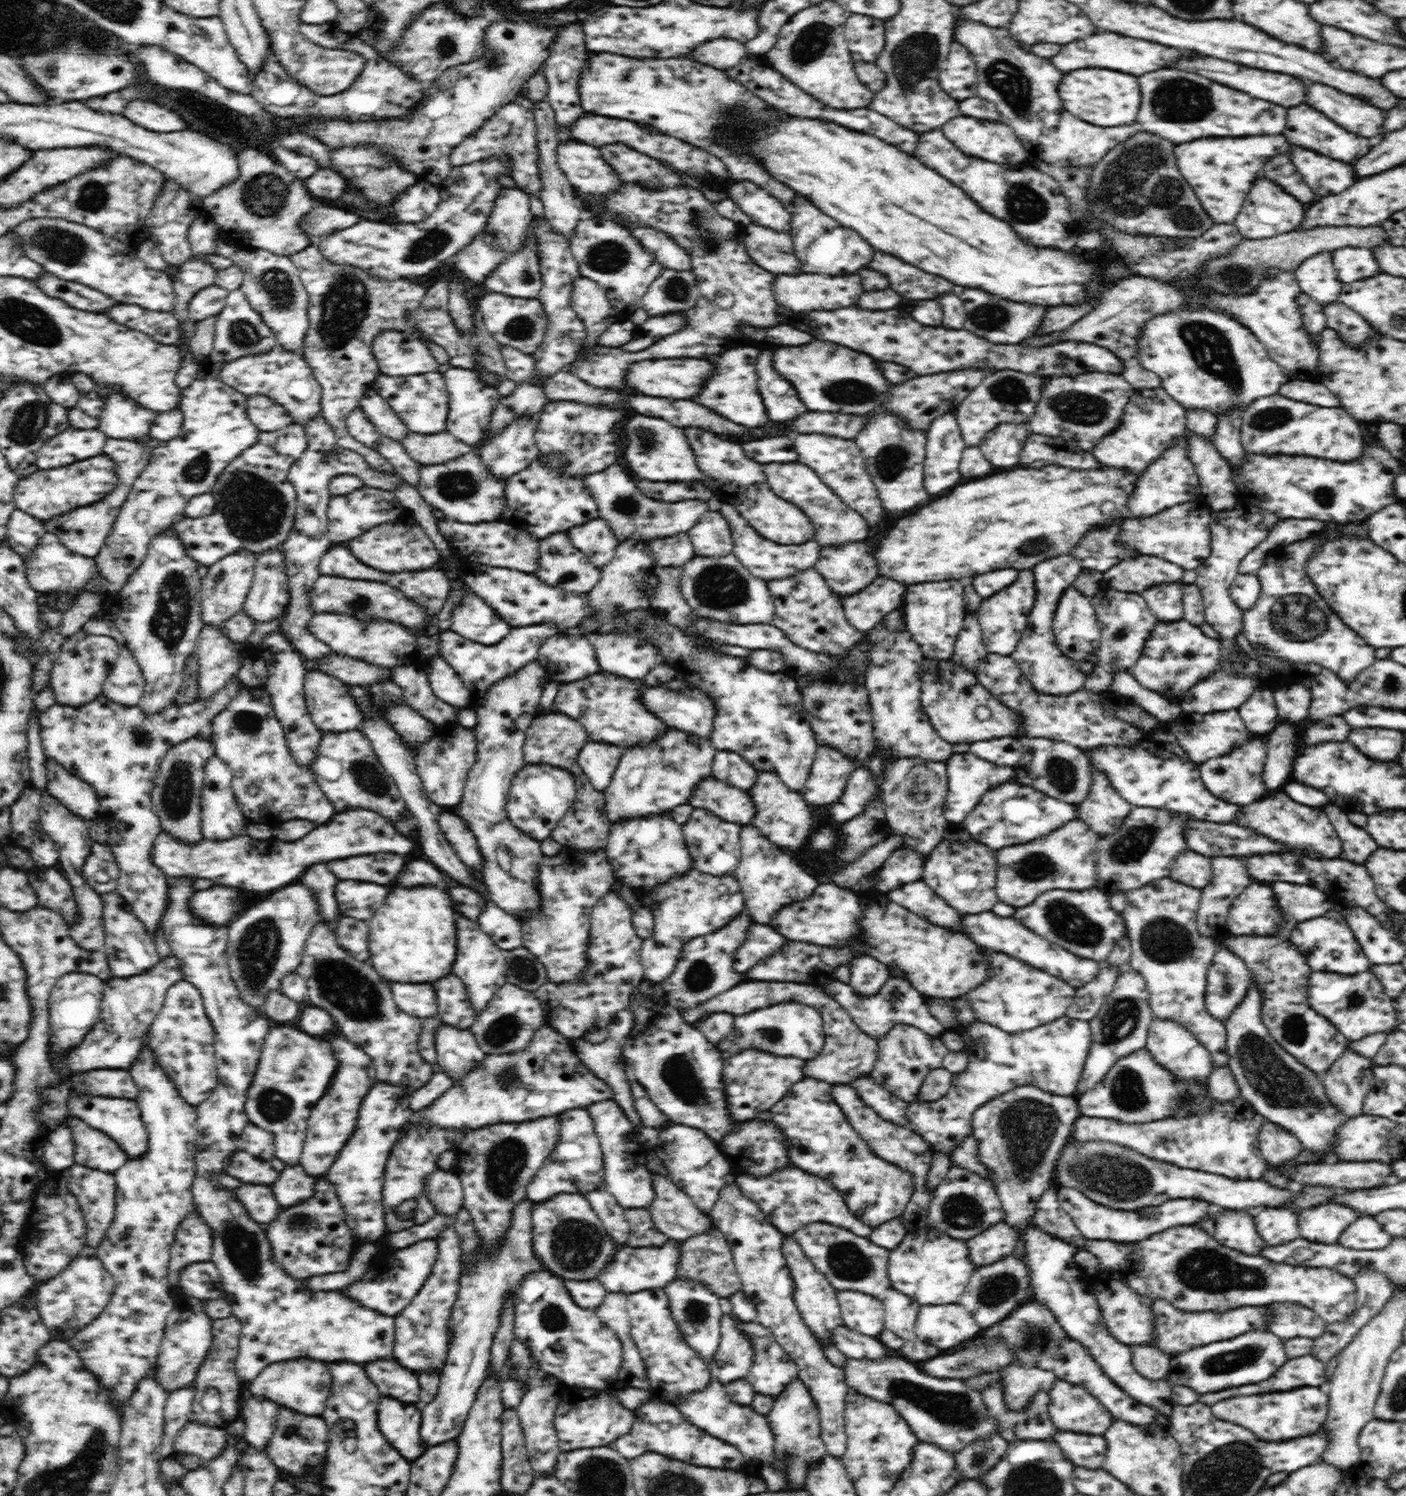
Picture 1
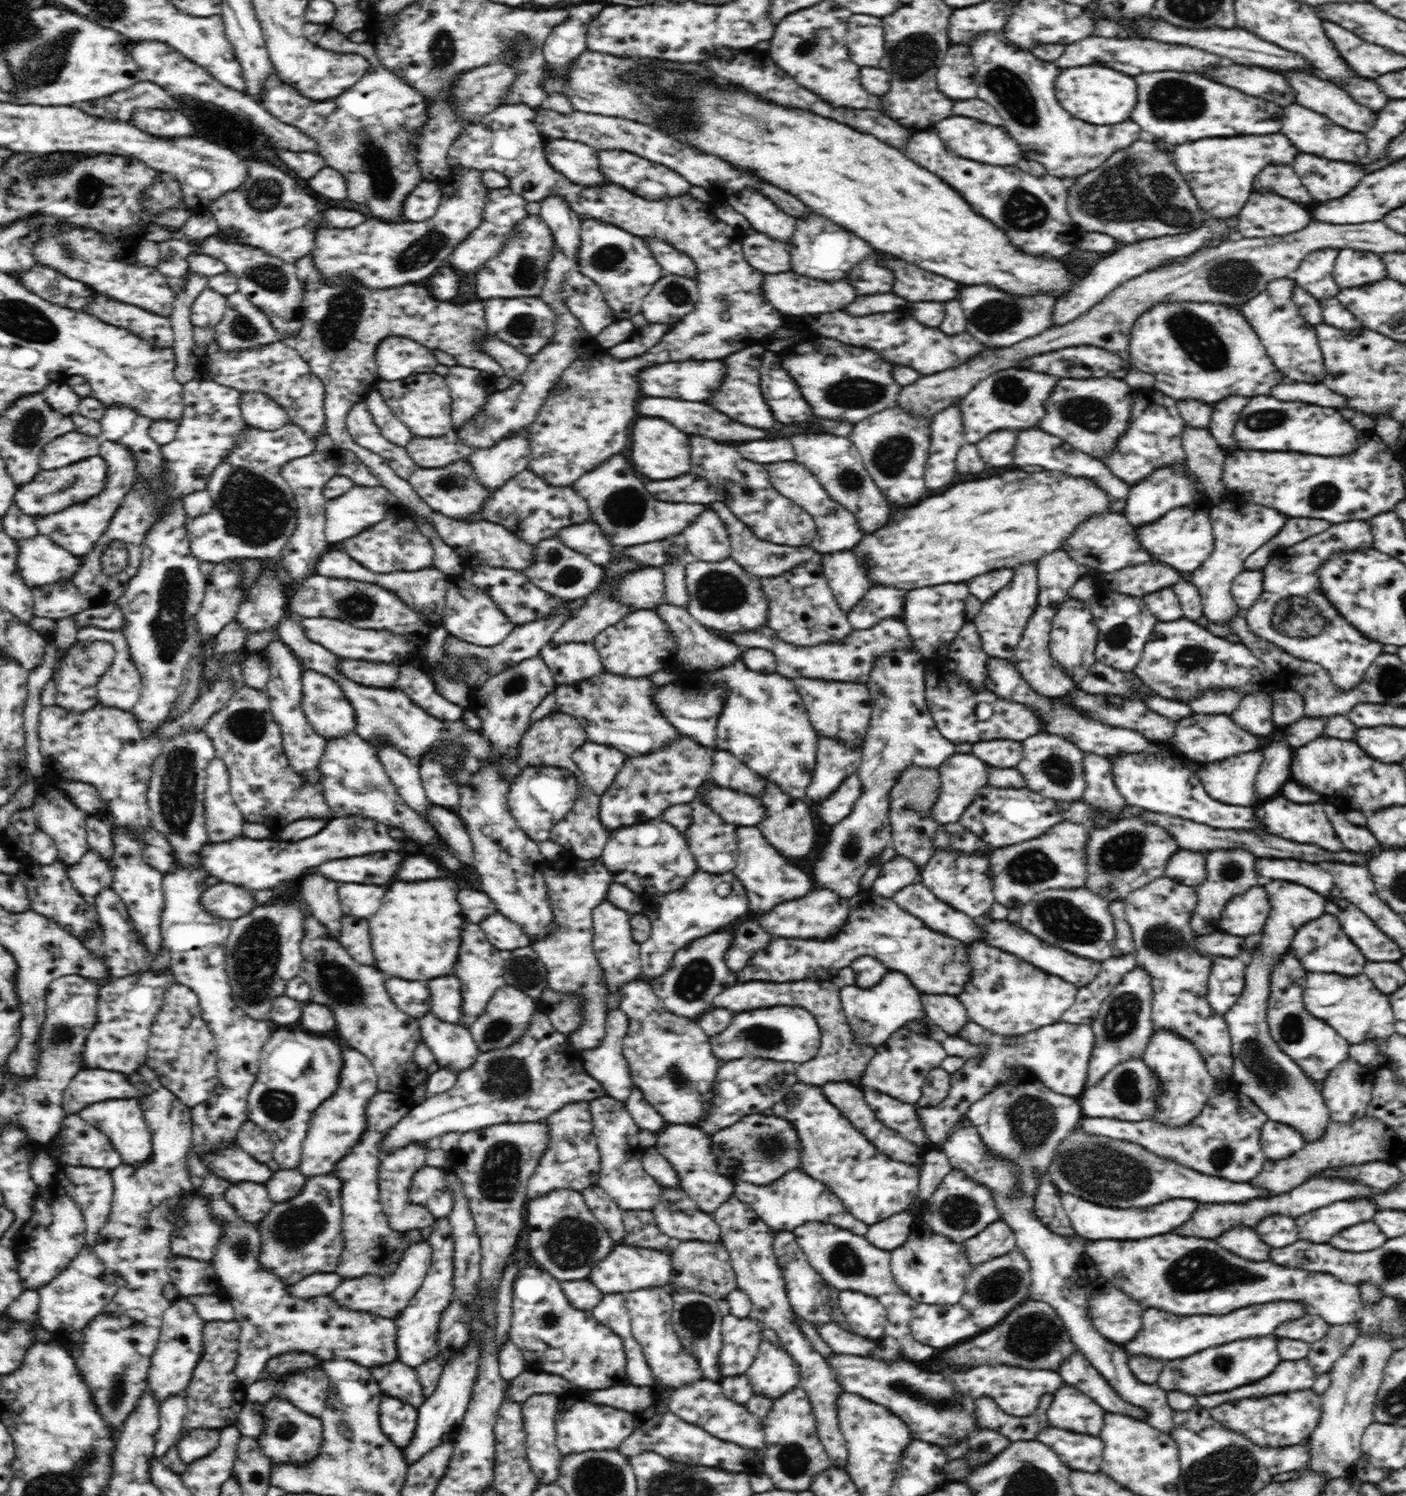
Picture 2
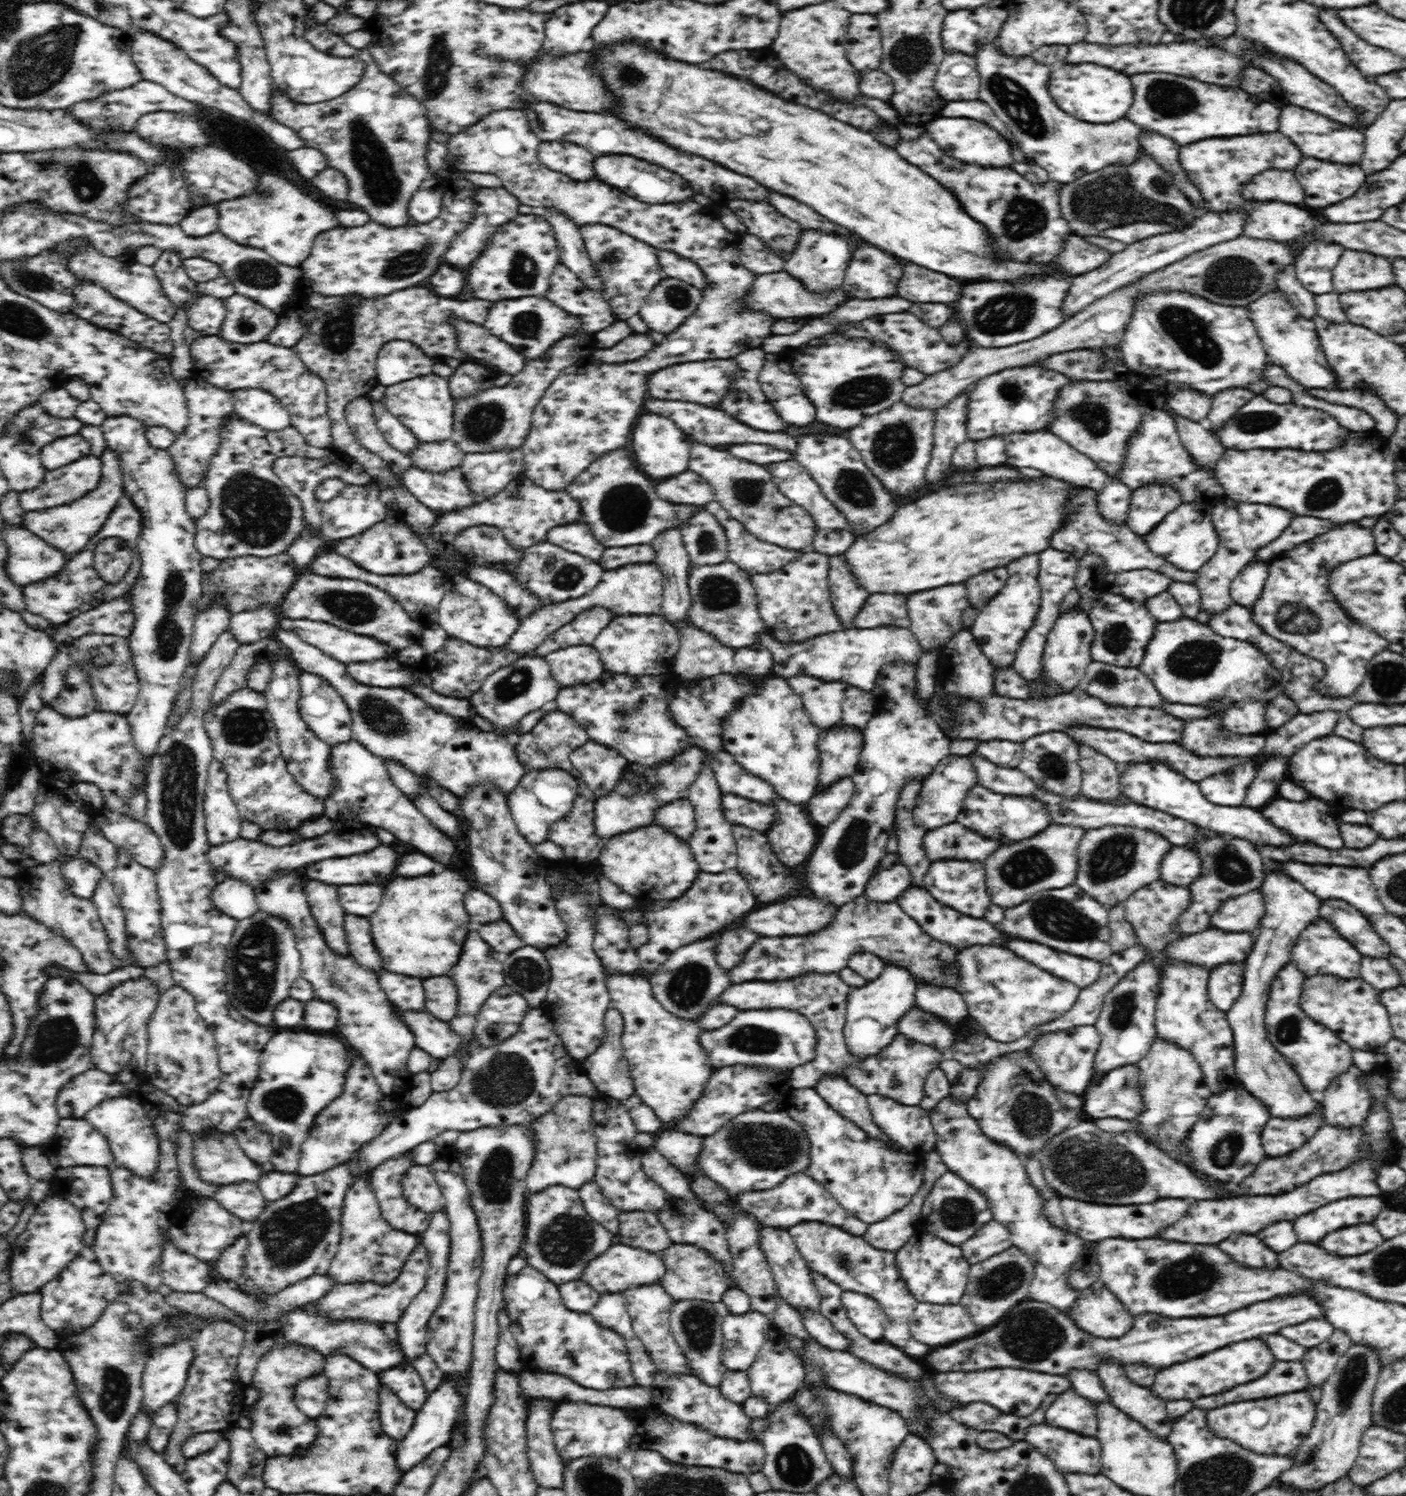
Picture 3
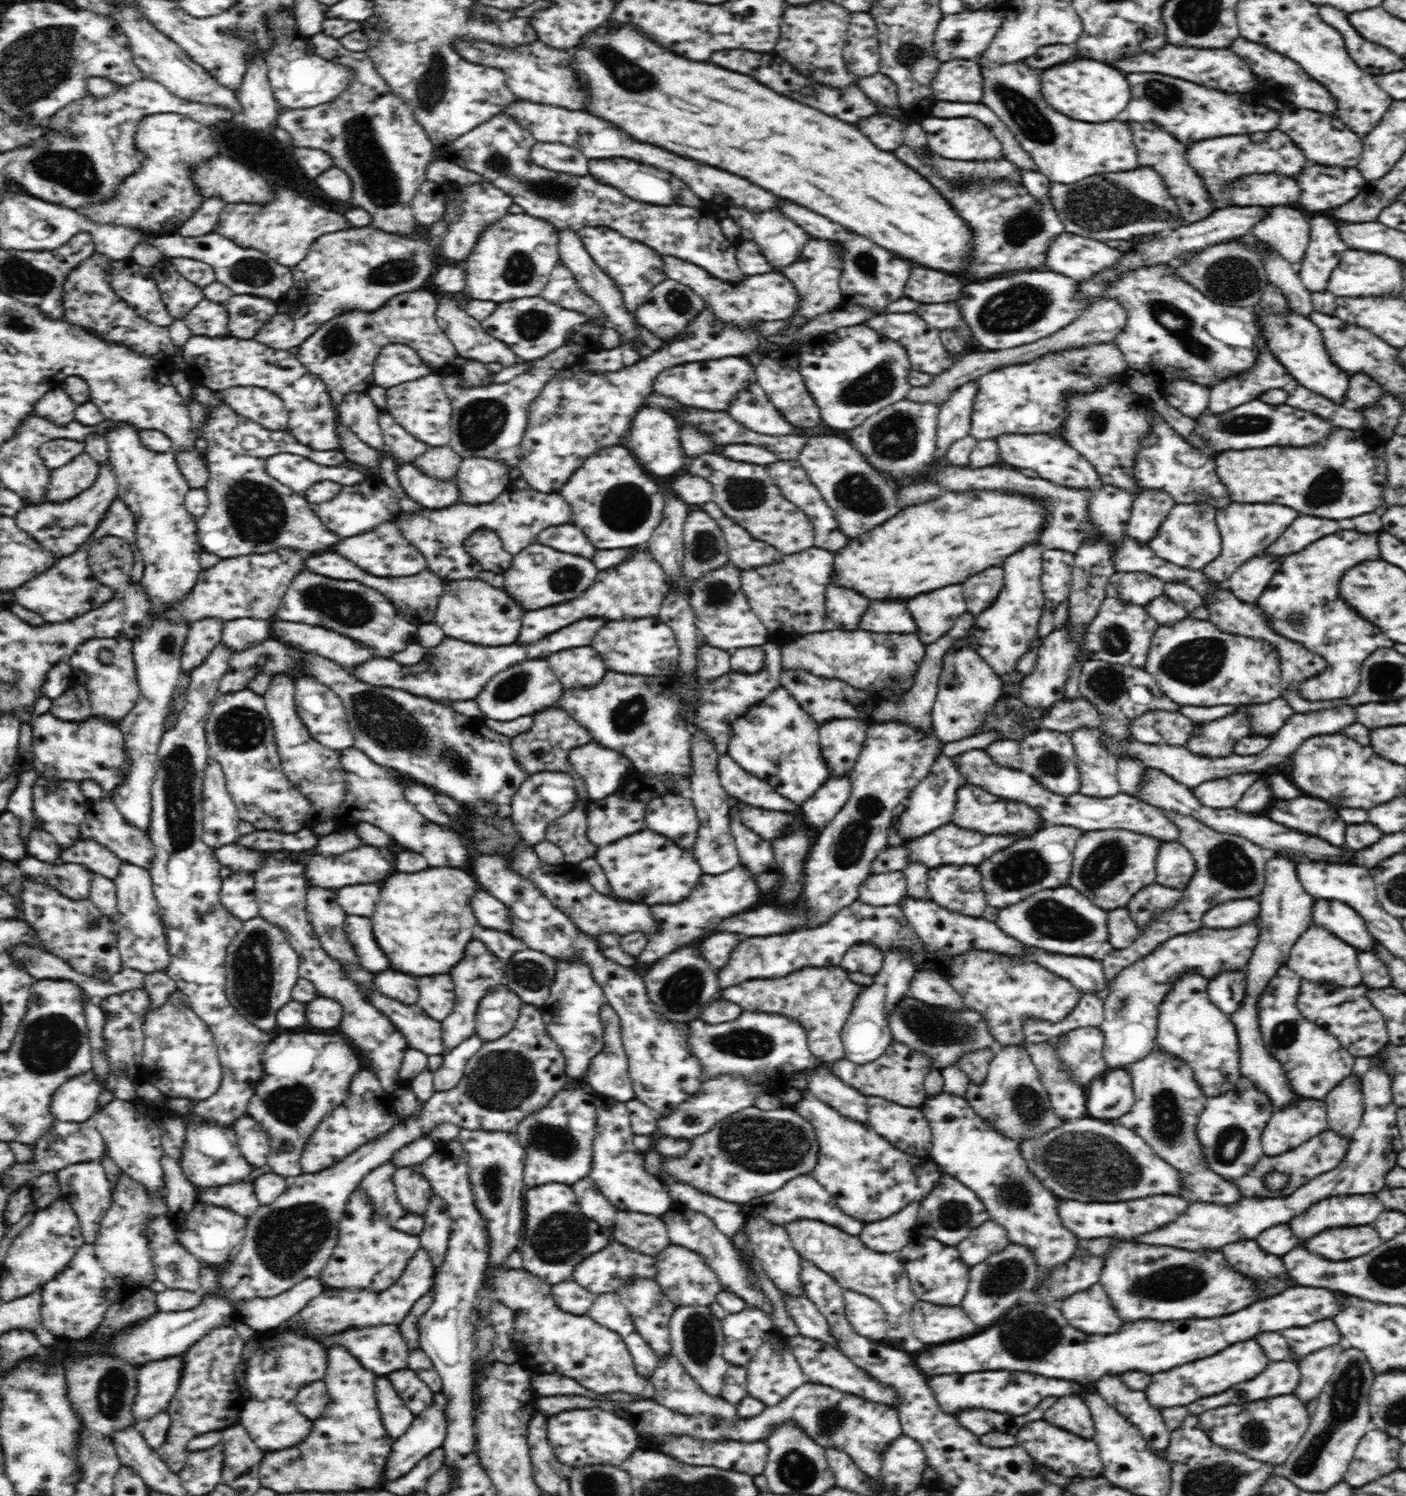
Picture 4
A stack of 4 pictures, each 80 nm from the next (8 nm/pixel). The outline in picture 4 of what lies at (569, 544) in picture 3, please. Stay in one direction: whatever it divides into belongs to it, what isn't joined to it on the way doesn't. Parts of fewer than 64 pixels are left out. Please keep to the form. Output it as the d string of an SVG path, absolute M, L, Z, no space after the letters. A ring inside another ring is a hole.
M571 522L560 526L549 526L537 536L536 543L552 546L554 550L576 554L591 559L598 548L592 546L587 536Z

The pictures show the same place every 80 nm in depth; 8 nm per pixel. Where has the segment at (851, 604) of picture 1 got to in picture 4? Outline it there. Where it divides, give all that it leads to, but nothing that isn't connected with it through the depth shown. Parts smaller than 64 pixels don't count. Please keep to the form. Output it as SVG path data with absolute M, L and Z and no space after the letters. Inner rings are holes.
M872 602L862 614L858 628L870 632L917 634L918 626L906 608L906 602Z

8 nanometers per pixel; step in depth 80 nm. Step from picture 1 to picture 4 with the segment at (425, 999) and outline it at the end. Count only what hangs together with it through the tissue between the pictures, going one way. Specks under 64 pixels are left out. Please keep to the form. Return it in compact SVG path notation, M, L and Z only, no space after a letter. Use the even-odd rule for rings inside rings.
M392 970L378 972L376 974L376 986L380 988L382 994L386 994L394 1000L400 1000L406 1005L417 1004L418 986L416 986L416 980L406 976L406 974L392 972Z

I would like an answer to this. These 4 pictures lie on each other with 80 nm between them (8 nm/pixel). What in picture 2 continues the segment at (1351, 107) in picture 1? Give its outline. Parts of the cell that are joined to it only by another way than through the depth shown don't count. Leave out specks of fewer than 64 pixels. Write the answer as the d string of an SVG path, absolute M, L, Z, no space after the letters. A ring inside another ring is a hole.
M1290 70L1290 72L1280 72L1282 76L1286 76L1292 92L1294 92L1294 98L1296 98L1296 104L1300 106L1306 106L1314 112L1320 112L1324 116L1328 116L1332 122L1338 122L1340 126L1346 126L1348 130L1354 130L1354 132L1368 132L1376 122L1376 114L1370 112L1369 108L1362 108L1360 104L1356 104L1350 96L1346 96L1344 90L1340 90L1338 86L1330 84L1330 82L1324 82L1308 72L1300 72L1300 70Z

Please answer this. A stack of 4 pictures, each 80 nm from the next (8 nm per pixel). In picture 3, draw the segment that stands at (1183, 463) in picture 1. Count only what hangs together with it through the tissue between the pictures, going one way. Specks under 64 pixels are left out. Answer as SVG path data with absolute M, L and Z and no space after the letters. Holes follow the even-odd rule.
M1146 484L1132 489L1127 525L1138 536L1154 530L1164 517L1183 503L1180 493L1171 484Z

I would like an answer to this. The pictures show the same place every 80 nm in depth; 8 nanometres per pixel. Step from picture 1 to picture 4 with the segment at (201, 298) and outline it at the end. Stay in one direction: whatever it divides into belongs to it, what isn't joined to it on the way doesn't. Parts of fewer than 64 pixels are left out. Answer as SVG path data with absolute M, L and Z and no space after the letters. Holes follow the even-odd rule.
M203 299L186 317L192 335L208 338L230 337L229 313L226 304Z

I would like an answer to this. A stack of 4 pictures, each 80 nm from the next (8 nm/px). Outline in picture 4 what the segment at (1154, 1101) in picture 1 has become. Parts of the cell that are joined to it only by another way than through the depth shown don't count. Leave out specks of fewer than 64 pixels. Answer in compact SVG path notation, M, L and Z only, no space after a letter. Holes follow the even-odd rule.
M1128 1068L1108 1070L1091 1080L1086 1091L1087 1114L1100 1120L1120 1118L1130 1112L1135 1101Z

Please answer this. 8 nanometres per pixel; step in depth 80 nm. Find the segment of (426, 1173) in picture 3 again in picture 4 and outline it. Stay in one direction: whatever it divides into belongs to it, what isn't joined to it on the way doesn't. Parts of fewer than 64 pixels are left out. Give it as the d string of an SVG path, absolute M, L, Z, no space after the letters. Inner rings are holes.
M414 1165L400 1167L394 1171L396 1198L408 1213L424 1214L434 1194L431 1184L425 1178L426 1176Z

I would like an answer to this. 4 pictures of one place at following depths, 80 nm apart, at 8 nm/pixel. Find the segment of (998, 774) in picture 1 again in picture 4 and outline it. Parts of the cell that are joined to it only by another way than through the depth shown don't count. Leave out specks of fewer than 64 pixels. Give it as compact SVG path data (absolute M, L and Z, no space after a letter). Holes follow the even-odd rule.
M943 754L938 755L932 765L930 774L926 775L926 778L912 790L911 796L906 803L906 810L900 814L900 818L894 824L896 830L898 830L898 835L903 841L921 838L947 822L950 823L952 814L956 810L958 788L964 786L964 784L968 784L966 776L956 769L952 759Z

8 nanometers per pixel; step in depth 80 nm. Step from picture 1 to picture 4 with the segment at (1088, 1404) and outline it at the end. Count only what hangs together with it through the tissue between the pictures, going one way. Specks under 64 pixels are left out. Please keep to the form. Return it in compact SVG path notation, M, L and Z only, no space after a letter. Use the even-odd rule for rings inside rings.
M1078 1396L1060 1398L1050 1410L1046 1410L1044 1420L1082 1438L1094 1436L1094 1422L1090 1410Z

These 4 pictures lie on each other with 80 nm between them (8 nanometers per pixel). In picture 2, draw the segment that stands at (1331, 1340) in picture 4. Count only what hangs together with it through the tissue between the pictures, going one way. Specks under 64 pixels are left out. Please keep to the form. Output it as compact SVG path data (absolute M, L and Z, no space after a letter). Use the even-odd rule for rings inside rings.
M1313 1312L1303 1315L1303 1318L1283 1323L1274 1331L1274 1336L1290 1340L1302 1340L1313 1343L1322 1340L1329 1330L1329 1325Z

